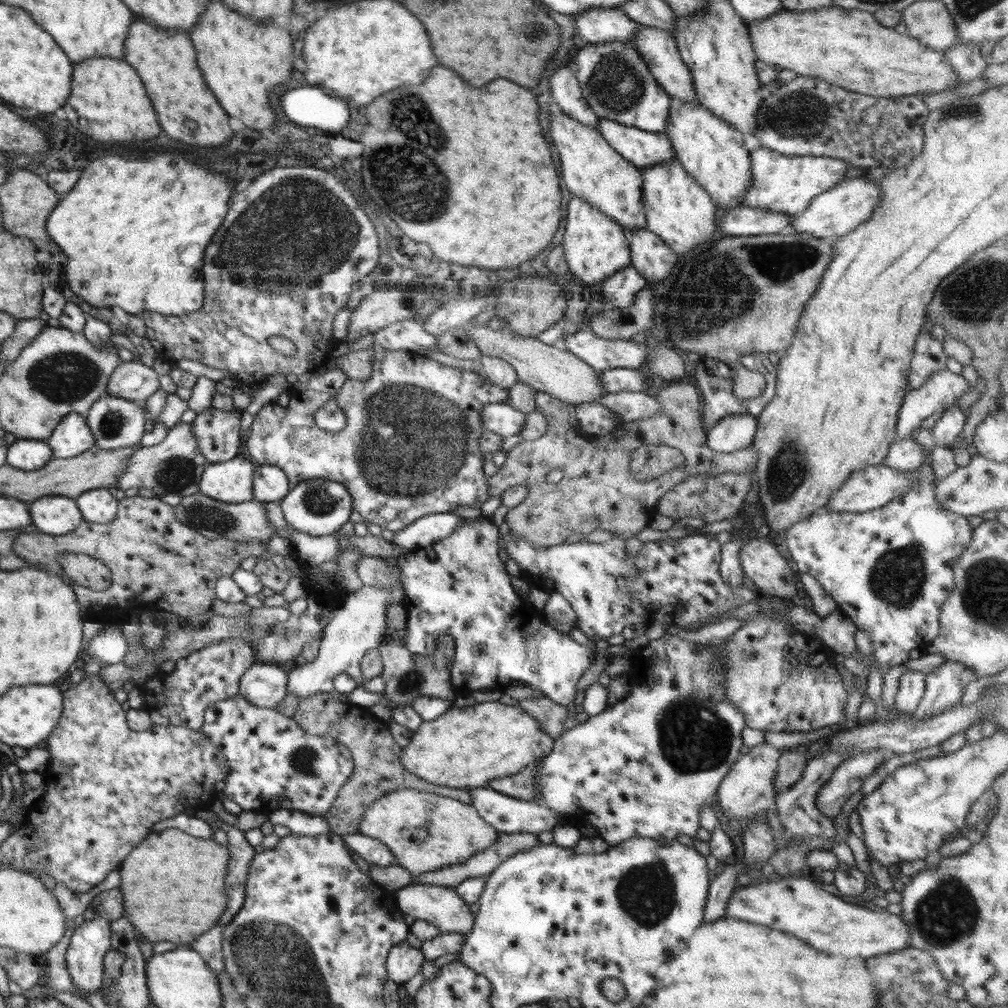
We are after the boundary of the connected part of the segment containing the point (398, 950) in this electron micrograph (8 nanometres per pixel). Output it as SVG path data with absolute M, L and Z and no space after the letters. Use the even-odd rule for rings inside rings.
M407 941L390 949L386 960L387 975L390 980L401 984L416 976L426 962L423 952L414 948Z

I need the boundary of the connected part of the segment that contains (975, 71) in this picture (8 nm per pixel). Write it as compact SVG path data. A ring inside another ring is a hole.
M956 43L945 51L946 58L958 75L958 84L965 84L981 76L986 70L987 60L980 51L981 45Z

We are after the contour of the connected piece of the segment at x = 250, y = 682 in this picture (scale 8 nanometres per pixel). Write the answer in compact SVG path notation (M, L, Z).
M254 662L240 678L239 694L256 707L275 708L288 693L288 676L279 664Z

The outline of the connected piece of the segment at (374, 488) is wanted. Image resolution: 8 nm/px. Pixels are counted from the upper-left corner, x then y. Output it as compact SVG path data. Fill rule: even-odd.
M385 350L384 360L382 362L373 361L373 369L371 375L364 381L347 379L343 386L336 392L336 395L332 395L323 391L314 391L312 389L303 387L298 391L292 391L289 404L286 406L278 405L275 402L270 402L264 405L259 412L253 416L253 423L251 424L252 431L248 439L246 440L246 450L250 455L251 461L255 467L262 465L274 465L278 466L286 474L290 489L298 485L298 483L310 479L327 478L335 482L340 482L350 497L353 498L353 510L356 510L363 521L369 523L381 523L381 528L391 530L393 533L398 532L406 528L412 522L426 516L428 514L436 514L440 512L449 512L454 510L457 506L470 506L472 508L480 508L483 502L486 502L490 498L488 495L487 477L482 470L484 461L484 453L480 450L479 438L482 434L483 426L481 423L481 409L488 403L495 402L508 402L509 389L496 386L494 383L486 379L480 370L472 368L470 365L465 365L463 368L448 366L439 364L431 357L419 354L418 350ZM334 399L338 408L342 408L346 415L346 426L338 432L325 431L320 429L315 421L314 414L318 408L322 408L329 400ZM392 505L396 509L396 516L392 520L383 520L380 516L380 508L384 506Z

